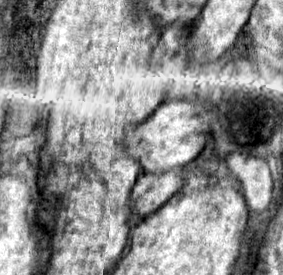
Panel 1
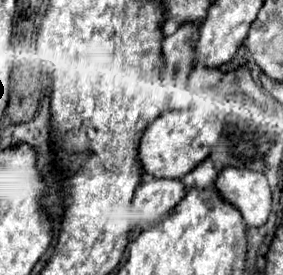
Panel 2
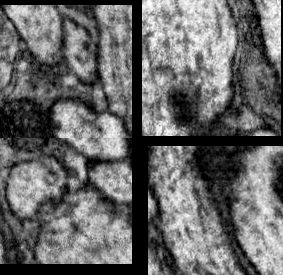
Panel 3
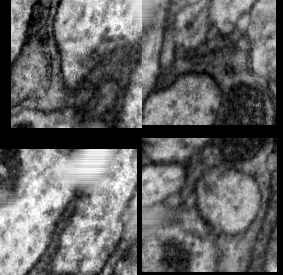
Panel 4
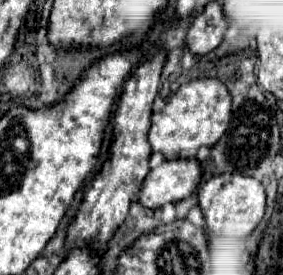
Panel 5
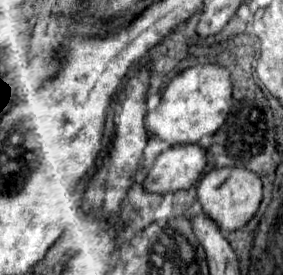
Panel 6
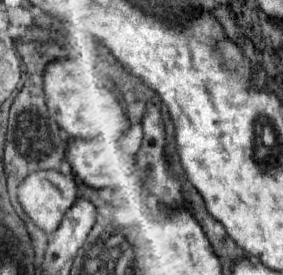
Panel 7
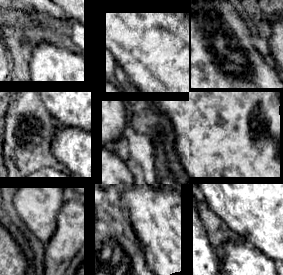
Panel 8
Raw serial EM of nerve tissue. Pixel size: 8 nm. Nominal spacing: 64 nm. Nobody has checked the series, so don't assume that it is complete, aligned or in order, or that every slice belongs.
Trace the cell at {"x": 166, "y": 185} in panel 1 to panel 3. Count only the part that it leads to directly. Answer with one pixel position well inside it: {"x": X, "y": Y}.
{"x": 118, "y": 183}

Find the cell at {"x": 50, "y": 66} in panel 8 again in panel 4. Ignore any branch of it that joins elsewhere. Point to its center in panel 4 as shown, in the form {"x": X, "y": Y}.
{"x": 172, "y": 117}

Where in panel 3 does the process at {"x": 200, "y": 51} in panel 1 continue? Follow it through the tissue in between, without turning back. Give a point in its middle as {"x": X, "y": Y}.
{"x": 36, "y": 21}

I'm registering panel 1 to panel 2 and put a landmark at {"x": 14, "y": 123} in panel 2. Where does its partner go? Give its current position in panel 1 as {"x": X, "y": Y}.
{"x": 14, "y": 136}

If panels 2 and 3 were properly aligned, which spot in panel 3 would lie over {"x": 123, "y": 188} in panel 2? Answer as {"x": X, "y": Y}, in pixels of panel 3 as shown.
{"x": 171, "y": 195}

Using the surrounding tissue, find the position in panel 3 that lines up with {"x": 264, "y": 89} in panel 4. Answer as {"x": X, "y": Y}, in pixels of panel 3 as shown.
{"x": 0, "y": 106}

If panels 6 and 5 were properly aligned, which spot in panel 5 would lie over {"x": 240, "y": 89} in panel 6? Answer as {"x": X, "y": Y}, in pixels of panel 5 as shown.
{"x": 242, "y": 96}

